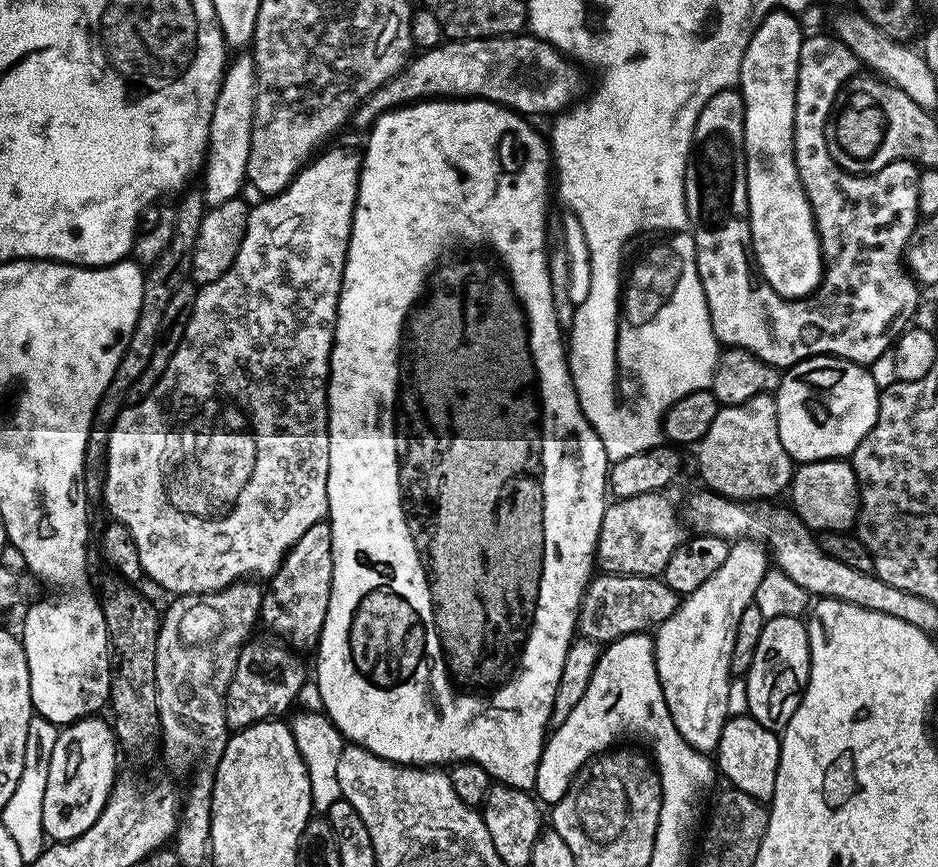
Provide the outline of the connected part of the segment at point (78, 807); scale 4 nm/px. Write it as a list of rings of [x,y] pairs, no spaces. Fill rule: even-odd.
[[[103,715],[83,716],[61,727],[54,754],[50,754],[50,778],[42,798],[42,826],[49,841],[70,841],[94,826],[117,782],[115,731]]]

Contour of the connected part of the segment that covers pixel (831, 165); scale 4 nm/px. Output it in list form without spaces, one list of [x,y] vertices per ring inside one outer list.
[[[808,34],[804,37],[800,61],[798,62],[798,86],[796,87],[796,105],[794,106],[794,154],[798,166],[798,178],[806,190],[806,198],[812,207],[816,232],[820,235],[820,249],[824,259],[824,276],[820,279],[819,288],[812,295],[805,296],[803,300],[786,300],[760,277],[760,270],[756,267],[756,258],[752,254],[752,231],[748,221],[748,187],[746,186],[746,166],[744,165],[744,99],[740,96],[739,91],[731,88],[722,90],[718,94],[714,94],[714,98],[710,98],[710,102],[706,102],[706,106],[702,106],[702,114],[698,114],[698,122],[692,135],[692,155],[688,158],[688,169],[684,175],[684,201],[688,211],[690,231],[696,247],[698,274],[702,282],[702,290],[706,294],[708,313],[712,319],[712,333],[724,348],[741,348],[758,358],[762,358],[762,362],[781,370],[792,368],[798,362],[808,360],[812,356],[837,356],[855,364],[871,366],[883,352],[889,351],[895,345],[896,337],[913,323],[922,304],[920,301],[921,289],[902,263],[908,251],[908,239],[912,237],[912,232],[921,219],[918,210],[918,178],[921,169],[911,160],[895,160],[882,166],[882,170],[878,170],[870,176],[853,176],[852,173],[837,166],[834,158],[830,158],[830,150],[826,146],[824,131],[828,125],[828,115],[832,113],[832,103],[836,100],[836,96],[842,90],[845,82],[861,71],[862,65],[860,59],[841,40],[837,40],[835,35],[827,35],[812,36],[812,34]]]

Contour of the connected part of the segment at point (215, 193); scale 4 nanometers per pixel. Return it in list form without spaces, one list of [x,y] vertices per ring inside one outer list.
[[[236,54],[231,57],[224,73],[224,80],[218,90],[218,98],[214,102],[214,114],[210,118],[210,134],[208,135],[208,151],[202,177],[204,176],[205,205],[211,206],[230,202],[241,195],[240,187],[245,187],[246,158],[250,158],[250,134],[254,118],[254,98],[256,97],[256,67],[251,55]]]

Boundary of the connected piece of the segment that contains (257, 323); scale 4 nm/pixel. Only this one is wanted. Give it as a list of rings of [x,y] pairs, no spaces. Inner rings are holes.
[[[332,148],[329,152],[323,152],[300,169],[285,192],[261,199],[261,204],[253,203],[249,207],[246,234],[242,238],[242,246],[238,246],[238,258],[234,258],[230,270],[226,270],[218,282],[210,282],[197,291],[180,344],[174,350],[162,378],[158,378],[154,390],[150,390],[142,402],[125,407],[108,429],[102,501],[112,515],[109,517],[130,530],[134,546],[138,546],[138,559],[142,562],[144,576],[152,579],[158,587],[176,592],[172,594],[177,597],[200,598],[249,578],[270,578],[279,570],[281,562],[296,545],[298,538],[302,538],[310,526],[321,523],[328,515],[328,363],[332,357],[332,341],[336,339],[336,311],[344,281],[344,263],[352,233],[362,156],[359,151],[351,152],[348,148]]]

